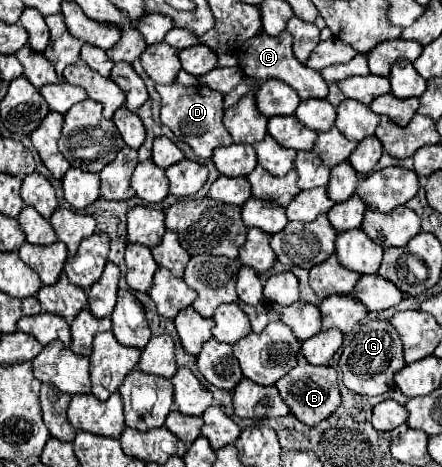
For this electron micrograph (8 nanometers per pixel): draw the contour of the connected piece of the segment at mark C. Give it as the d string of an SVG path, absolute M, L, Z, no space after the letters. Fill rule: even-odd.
M286 31L276 37L270 37L266 33L258 33L250 37L248 41L242 43L238 57L240 57L240 69L244 71L244 75L256 77L256 79L280 79L288 83L300 95L300 99L312 99L312 97L320 99L328 95L328 83L322 79L322 75L314 69L308 69L294 57L292 39L290 39L290 33Z

